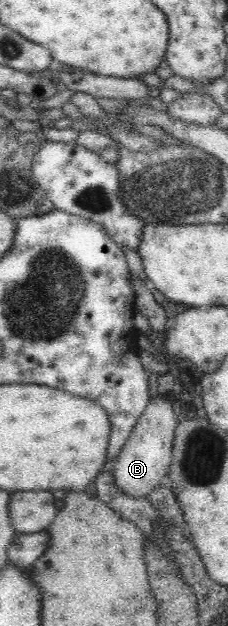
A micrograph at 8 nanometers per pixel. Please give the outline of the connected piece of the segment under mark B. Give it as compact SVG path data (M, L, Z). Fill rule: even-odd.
M159 395L146 405L144 412L138 417L132 434L126 444L112 462L110 473L114 475L114 488L120 489L120 498L130 495L136 499L148 499L149 494L168 476L169 466L172 462L173 442L177 410L174 409L174 400L170 396Z

